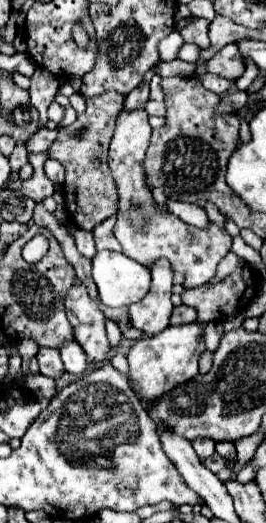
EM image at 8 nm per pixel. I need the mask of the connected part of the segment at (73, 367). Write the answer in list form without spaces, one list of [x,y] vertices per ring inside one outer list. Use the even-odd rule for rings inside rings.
[[[75,341],[67,343],[65,347],[59,349],[59,353],[61,353],[61,359],[65,363],[65,371],[67,373],[81,375],[81,373],[87,371],[87,367],[89,367],[87,365],[87,355],[85,355],[85,351],[81,351],[79,343],[75,343]]]

